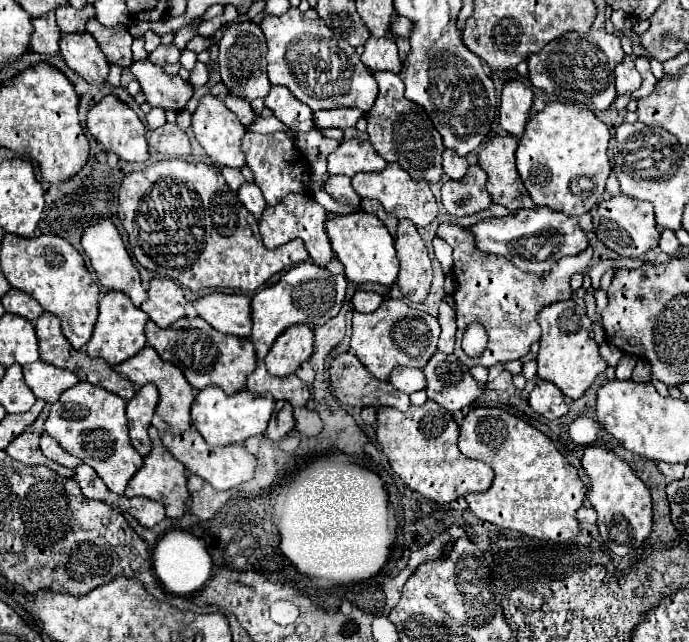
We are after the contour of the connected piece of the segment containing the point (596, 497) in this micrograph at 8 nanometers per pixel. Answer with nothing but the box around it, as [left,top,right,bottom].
[581,446,653,556]

